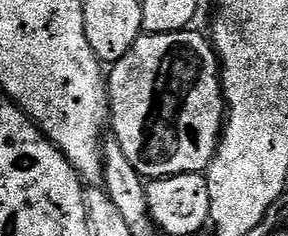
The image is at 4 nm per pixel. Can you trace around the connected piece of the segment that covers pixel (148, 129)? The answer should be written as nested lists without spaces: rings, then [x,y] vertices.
[[[193,32],[164,33],[163,35],[145,33],[137,38],[137,41],[131,47],[131,51],[127,51],[127,55],[123,55],[123,59],[112,62],[110,69],[113,70],[108,70],[107,73],[112,136],[119,143],[119,147],[123,147],[123,155],[127,155],[131,167],[135,167],[135,171],[139,171],[139,175],[146,179],[174,177],[184,173],[205,173],[217,153],[218,143],[221,142],[221,130],[225,128],[225,115],[227,112],[225,95],[221,92],[221,62],[217,56],[217,50],[213,48],[212,40],[206,34],[204,37],[201,33]]]

